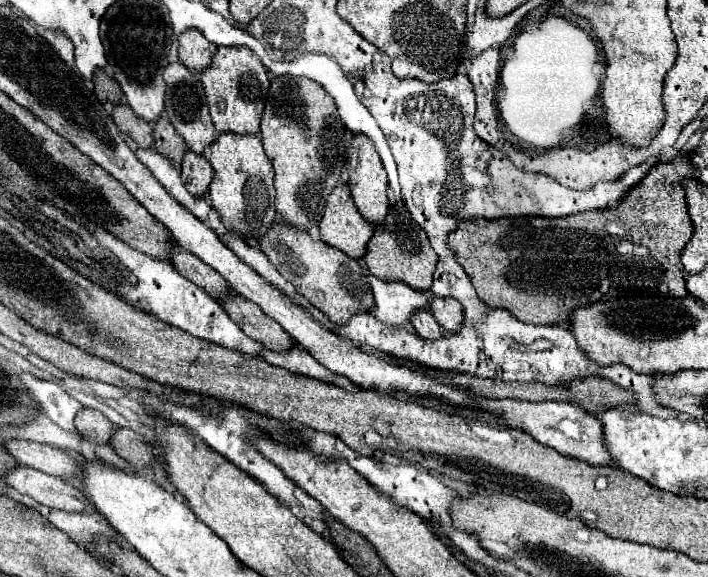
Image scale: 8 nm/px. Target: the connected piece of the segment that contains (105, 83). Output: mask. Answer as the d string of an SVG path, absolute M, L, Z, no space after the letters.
M98 70L94 74L92 82L94 82L94 92L102 104L104 102L112 102L112 104L122 102L122 90L118 88L118 82L112 80L104 70Z

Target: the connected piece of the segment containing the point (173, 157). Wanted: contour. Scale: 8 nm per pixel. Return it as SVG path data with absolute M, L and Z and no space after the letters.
M160 118L156 124L154 124L154 148L166 156L172 164L180 164L182 162L182 156L186 152L186 144L184 140L176 134L176 130L168 124L166 118Z

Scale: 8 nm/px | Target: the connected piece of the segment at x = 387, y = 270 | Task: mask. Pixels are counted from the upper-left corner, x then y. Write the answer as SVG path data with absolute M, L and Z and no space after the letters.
M390 208L386 222L376 226L376 232L368 244L368 252L364 256L368 272L384 282L404 282L418 292L426 292L432 286L432 274L438 262L436 252L430 248L426 232L410 218L408 210Z

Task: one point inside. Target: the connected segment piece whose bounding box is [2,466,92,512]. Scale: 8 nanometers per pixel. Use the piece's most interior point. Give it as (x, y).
(48, 490)

